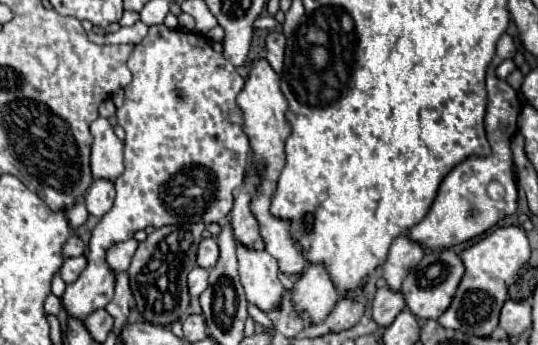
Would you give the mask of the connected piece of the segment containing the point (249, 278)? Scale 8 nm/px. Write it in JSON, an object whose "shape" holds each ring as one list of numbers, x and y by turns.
{"shape":[[237,241,237,261,239,261,239,275,245,287,247,301,257,305,261,311,273,309,283,295,283,285,277,279,277,261,265,249,245,249]]}

